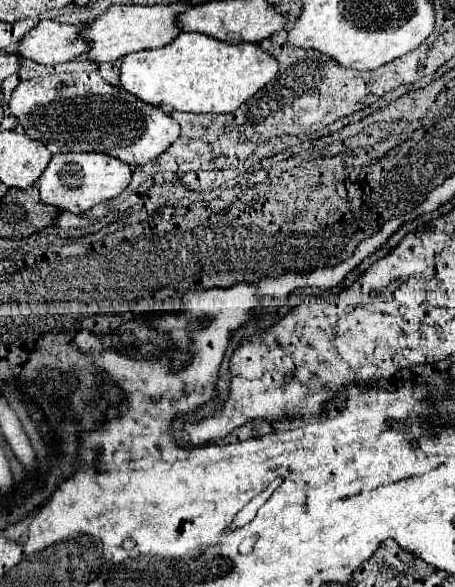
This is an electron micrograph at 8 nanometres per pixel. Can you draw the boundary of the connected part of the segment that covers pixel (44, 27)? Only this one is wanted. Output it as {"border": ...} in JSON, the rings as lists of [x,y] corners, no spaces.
{"border":[[[44,19],[20,39],[16,55],[44,65],[66,63],[82,55],[82,43],[74,33],[78,33],[78,27],[74,25]]]}

